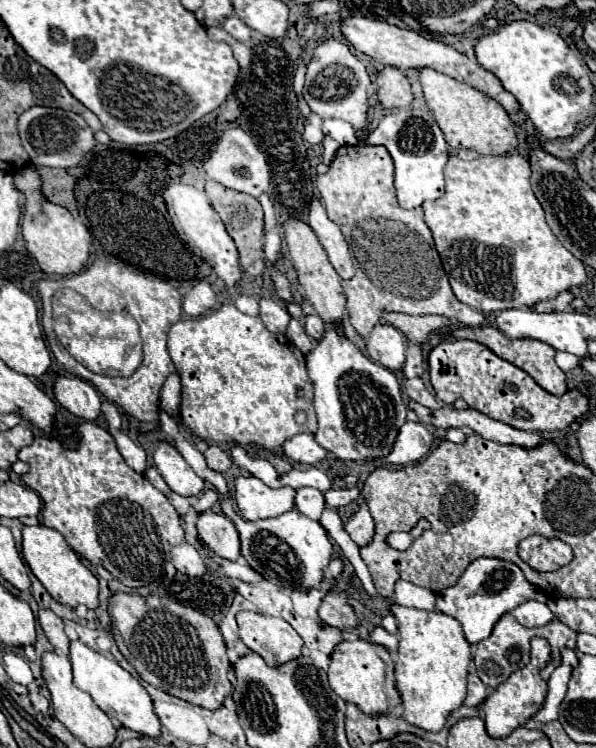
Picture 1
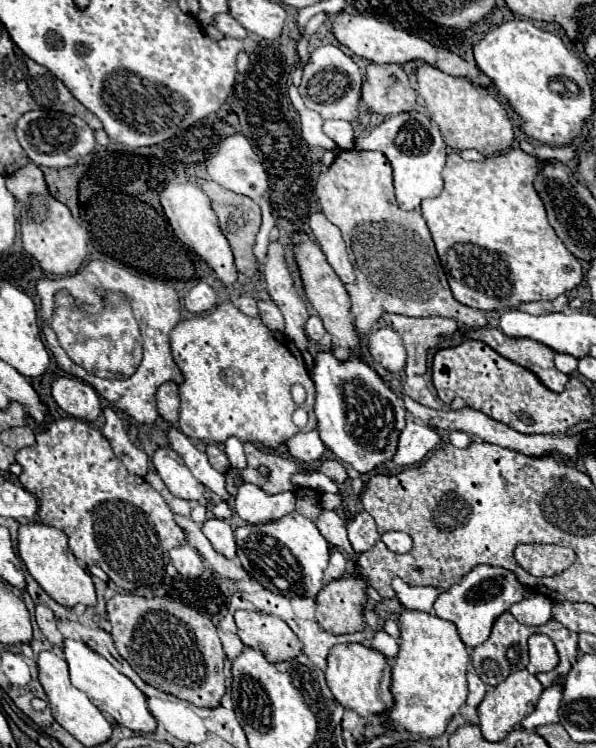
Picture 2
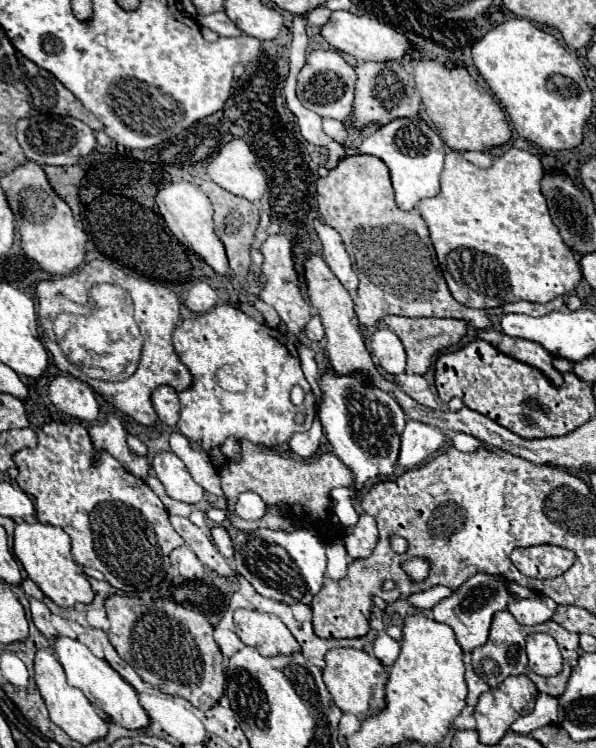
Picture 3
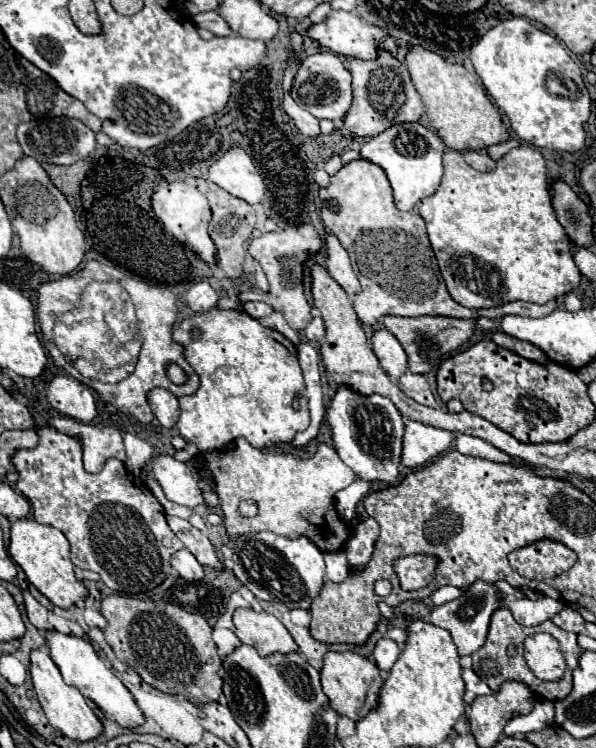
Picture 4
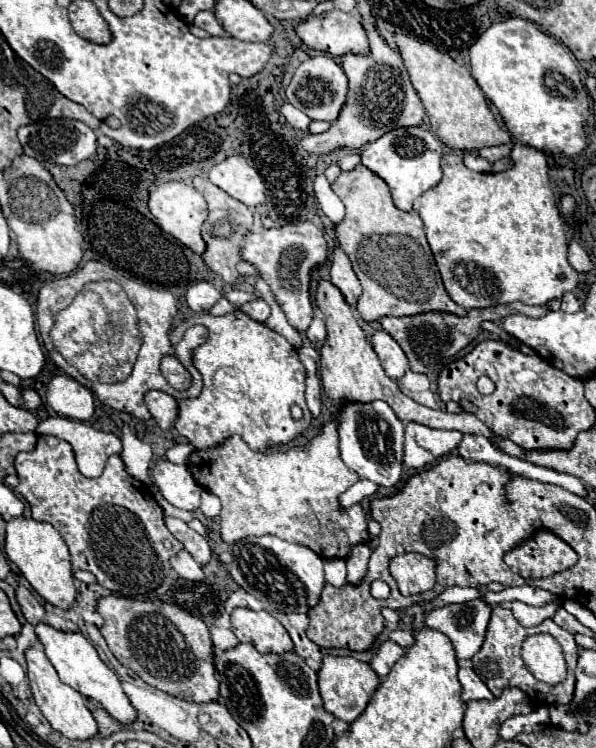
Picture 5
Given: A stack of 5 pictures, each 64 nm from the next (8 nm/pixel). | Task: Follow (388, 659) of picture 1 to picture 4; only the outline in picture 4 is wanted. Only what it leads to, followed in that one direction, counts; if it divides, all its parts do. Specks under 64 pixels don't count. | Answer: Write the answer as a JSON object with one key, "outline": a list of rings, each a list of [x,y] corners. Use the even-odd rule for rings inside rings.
{"outline":[[[328,652],[324,656],[324,668],[320,670],[322,676],[322,690],[330,700],[330,706],[340,714],[348,716],[352,720],[360,720],[358,712],[368,704],[370,708],[378,706],[378,694],[384,684],[384,678],[380,674],[380,668],[376,668],[376,662],[360,656],[356,652]]]}

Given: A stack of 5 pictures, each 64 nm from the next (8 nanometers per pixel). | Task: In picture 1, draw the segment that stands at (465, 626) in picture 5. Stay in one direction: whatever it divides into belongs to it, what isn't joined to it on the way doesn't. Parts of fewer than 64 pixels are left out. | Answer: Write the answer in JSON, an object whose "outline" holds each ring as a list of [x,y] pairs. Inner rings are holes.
{"outline":[[[482,556],[480,560],[474,560],[472,564],[468,564],[468,568],[464,570],[464,574],[460,576],[456,586],[438,594],[436,608],[440,612],[450,614],[456,620],[460,620],[464,634],[466,634],[466,640],[470,644],[476,644],[476,642],[488,638],[494,624],[504,614],[508,614],[516,606],[524,604],[524,600],[546,602],[546,596],[540,592],[540,588],[530,584],[524,578],[524,572],[516,564],[512,564],[510,560],[496,560],[496,558]]]}

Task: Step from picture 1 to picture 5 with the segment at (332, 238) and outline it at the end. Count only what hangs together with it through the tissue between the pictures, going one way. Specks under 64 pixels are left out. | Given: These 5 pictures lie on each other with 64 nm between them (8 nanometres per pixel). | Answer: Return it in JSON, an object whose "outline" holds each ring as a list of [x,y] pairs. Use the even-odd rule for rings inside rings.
{"outline":[[[338,246],[334,248],[332,260],[330,260],[330,280],[344,294],[346,302],[350,306],[356,306],[356,300],[362,294],[362,288],[360,288],[360,282],[352,270],[352,264],[350,264],[346,252]]]}

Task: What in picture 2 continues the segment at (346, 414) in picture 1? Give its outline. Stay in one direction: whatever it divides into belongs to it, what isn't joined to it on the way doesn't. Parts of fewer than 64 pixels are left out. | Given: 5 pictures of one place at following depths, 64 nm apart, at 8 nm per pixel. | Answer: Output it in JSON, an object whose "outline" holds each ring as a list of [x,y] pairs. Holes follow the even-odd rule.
{"outline":[[[320,350],[314,356],[314,362],[310,366],[310,378],[316,384],[316,418],[318,418],[318,432],[322,444],[334,452],[340,460],[352,464],[358,472],[370,472],[378,464],[384,464],[390,460],[396,452],[398,436],[404,428],[404,402],[394,394],[390,384],[360,356],[350,354],[348,360],[338,360],[332,350]]]}

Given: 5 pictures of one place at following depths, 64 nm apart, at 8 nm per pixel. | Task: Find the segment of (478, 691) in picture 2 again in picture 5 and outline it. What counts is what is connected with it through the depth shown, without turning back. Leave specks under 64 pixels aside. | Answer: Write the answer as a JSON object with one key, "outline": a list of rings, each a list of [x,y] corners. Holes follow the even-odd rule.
{"outline":[[[460,668],[458,672],[460,684],[462,684],[462,700],[492,700],[494,694],[488,690],[488,686],[474,674],[472,668]]]}

